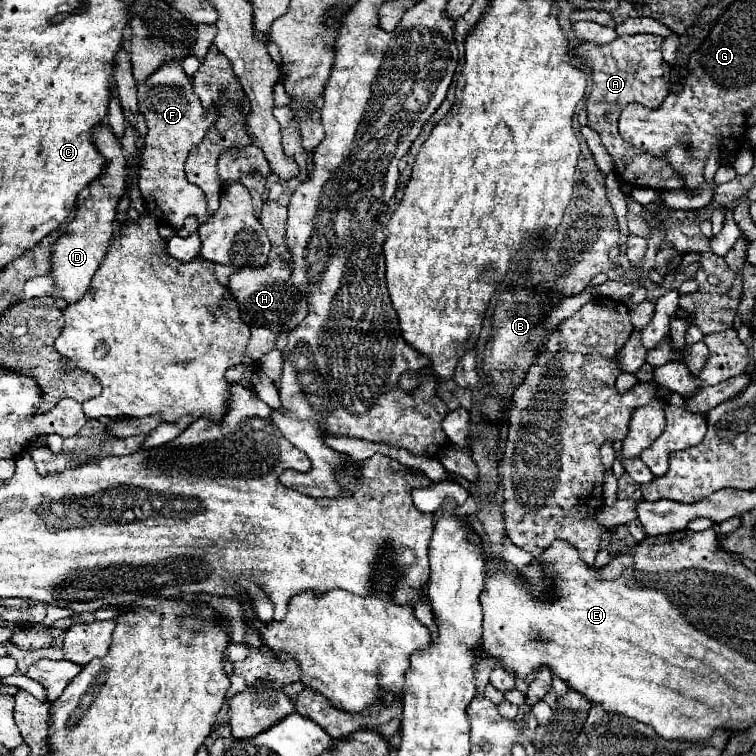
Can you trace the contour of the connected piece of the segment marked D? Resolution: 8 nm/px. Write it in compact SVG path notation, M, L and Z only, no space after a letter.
M99 124L93 130L93 142L95 142L97 150L105 156L105 166L103 166L99 178L89 184L89 198L85 198L83 206L79 206L75 218L67 224L65 234L61 234L57 238L57 242L53 244L53 252L51 252L49 274L55 282L55 296L61 298L65 304L79 300L87 292L93 274L97 272L101 260L105 258L105 254L109 250L117 204L125 192L127 162L125 162L123 150L121 150L121 142L105 124Z

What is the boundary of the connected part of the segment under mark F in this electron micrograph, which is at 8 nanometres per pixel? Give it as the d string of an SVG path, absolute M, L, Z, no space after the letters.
M167 62L139 84L139 108L145 114L149 132L145 138L145 152L137 186L149 214L171 226L183 226L183 220L191 214L203 222L209 220L211 216L207 214L205 196L201 190L197 190L197 186L187 182L183 164L191 148L205 138L217 114L213 114L213 108L201 108L201 102L193 92L193 82L185 76L181 62Z

